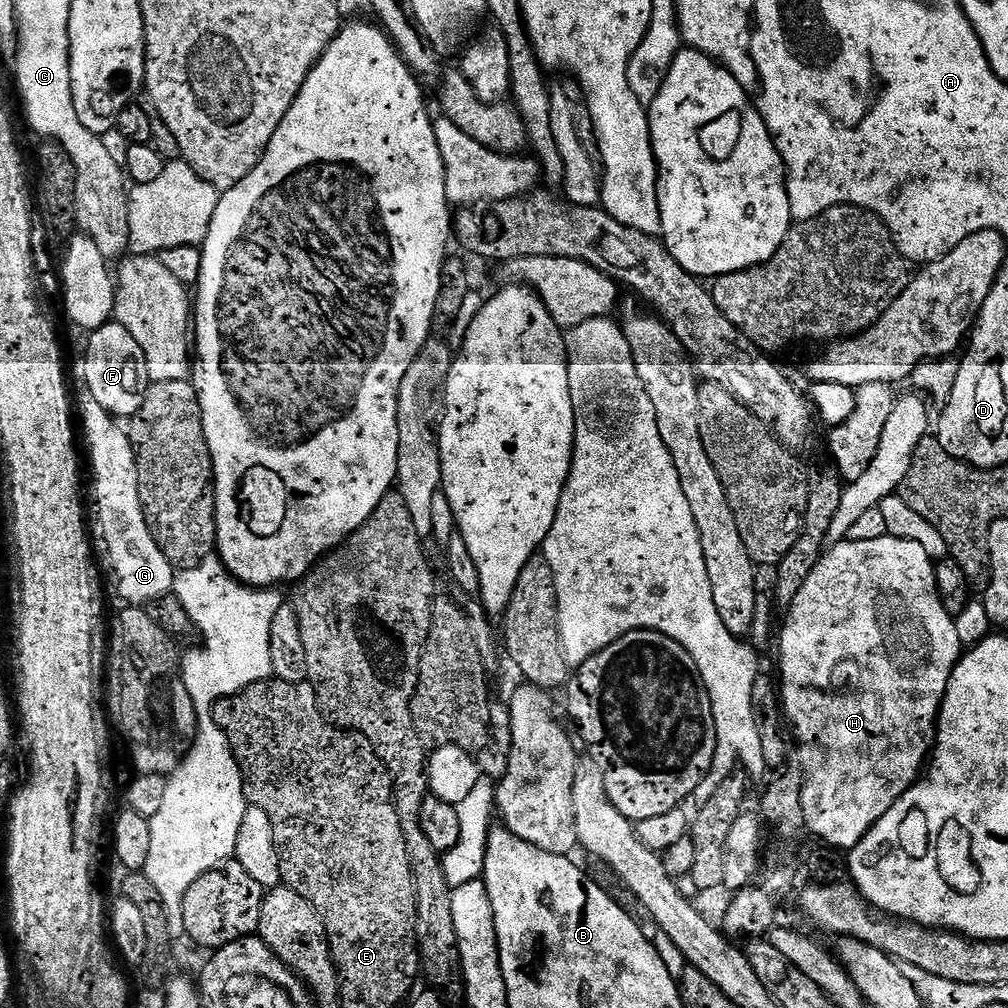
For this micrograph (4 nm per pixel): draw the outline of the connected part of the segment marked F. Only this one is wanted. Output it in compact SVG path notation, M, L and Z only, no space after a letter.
M109 322L93 331L87 338L88 349L84 352L82 380L94 394L95 401L115 418L130 418L142 406L150 381L142 346L134 342L130 330L121 324Z

